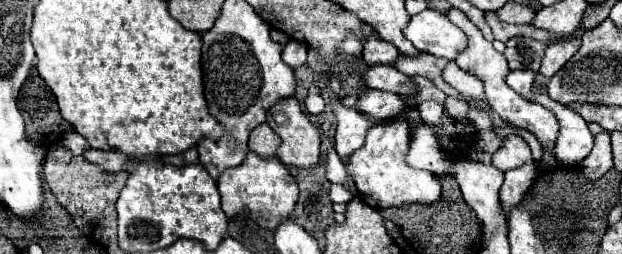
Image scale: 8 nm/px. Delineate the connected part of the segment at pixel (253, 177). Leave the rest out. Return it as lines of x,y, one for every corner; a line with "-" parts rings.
249,153
245,163
239,167
227,169
219,181
217,181
219,193
221,193
221,207
229,219
235,219
237,215
249,217
263,229
277,229
279,221
285,217
291,217
299,189
295,177
289,173
285,163
281,163
277,157
273,159
261,159
255,153

